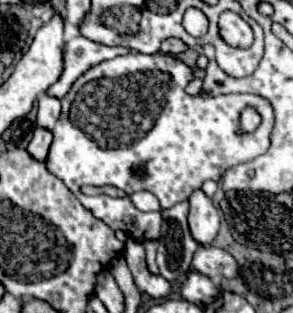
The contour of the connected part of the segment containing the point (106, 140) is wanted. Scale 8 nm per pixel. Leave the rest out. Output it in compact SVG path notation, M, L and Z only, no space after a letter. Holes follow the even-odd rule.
M128 52L126 56L116 56L114 60L106 60L90 72L84 72L70 88L70 92L62 98L62 114L52 130L52 144L46 158L46 168L54 176L58 176L66 188L80 200L80 204L94 214L94 218L102 220L112 230L122 230L128 238L144 242L144 240L158 240L160 238L160 224L162 224L162 210L172 208L174 204L188 200L190 192L198 190L206 180L220 182L226 168L236 164L244 164L254 160L256 156L264 154L270 146L270 132L274 124L272 106L268 100L252 94L186 94L188 82L194 78L192 70L178 58L170 54L140 54ZM244 108L254 108L262 122L254 132L238 134L240 126L240 112ZM144 166L144 174L136 174ZM84 184L90 186L116 186L126 192L126 198L112 198L106 194L98 196L84 196L80 188ZM138 190L150 190L160 200L158 212L140 212L132 206L130 194Z

